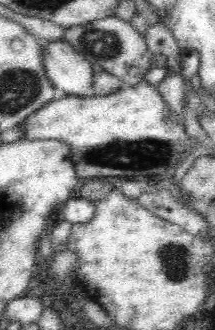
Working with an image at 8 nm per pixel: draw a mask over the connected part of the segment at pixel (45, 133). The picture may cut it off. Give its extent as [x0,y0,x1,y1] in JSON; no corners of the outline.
[18,83,195,181]

